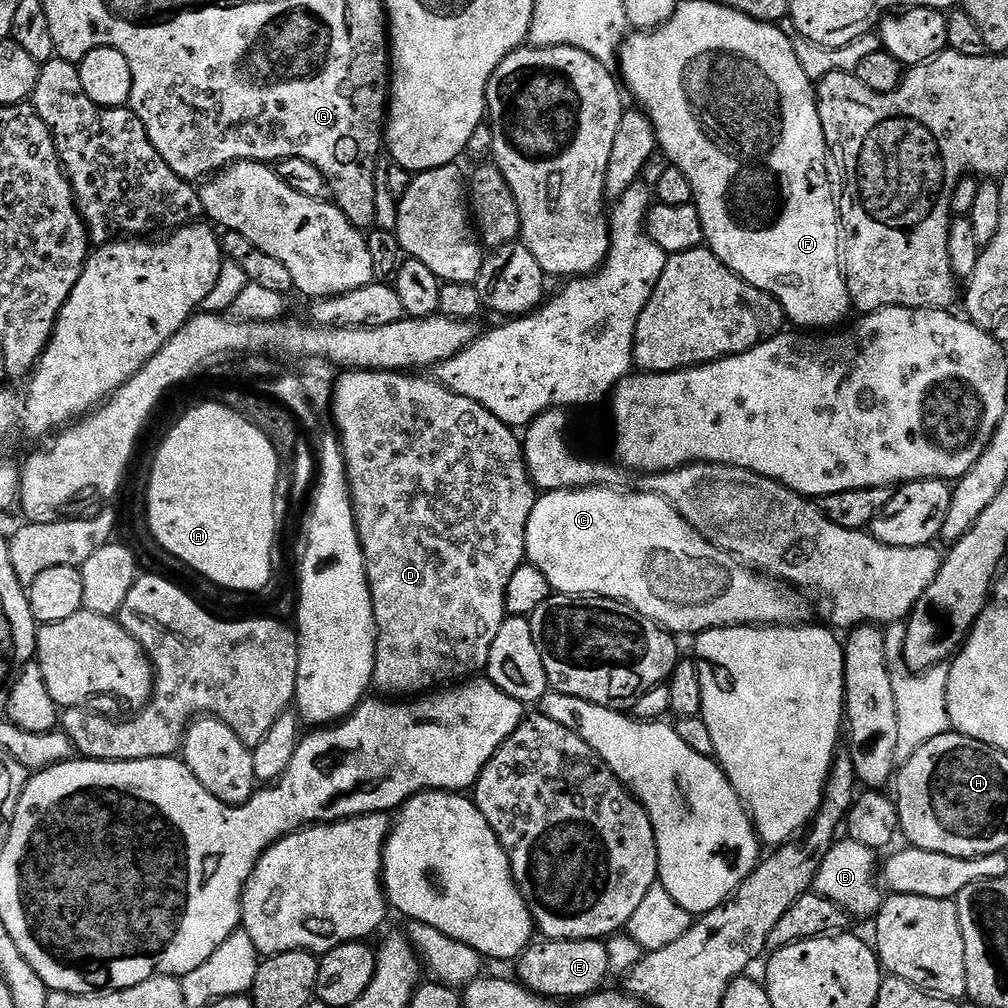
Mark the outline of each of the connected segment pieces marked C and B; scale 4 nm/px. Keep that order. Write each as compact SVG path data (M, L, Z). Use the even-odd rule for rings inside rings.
M612 486L563 488L543 493L537 499L526 526L524 555L527 563L546 576L553 593L617 600L673 634L699 634L711 628L792 626L805 619L805 601L795 591L753 572L736 557L715 548L688 525L686 518L682 518L666 498L647 490L616 491L620 490Z
M847 838L837 839L832 849L824 855L823 862L816 872L814 891L819 896L837 904L849 917L875 917L884 903L886 896L878 879L877 849L862 846L862 842L854 842ZM881 892L881 893L880 893Z

